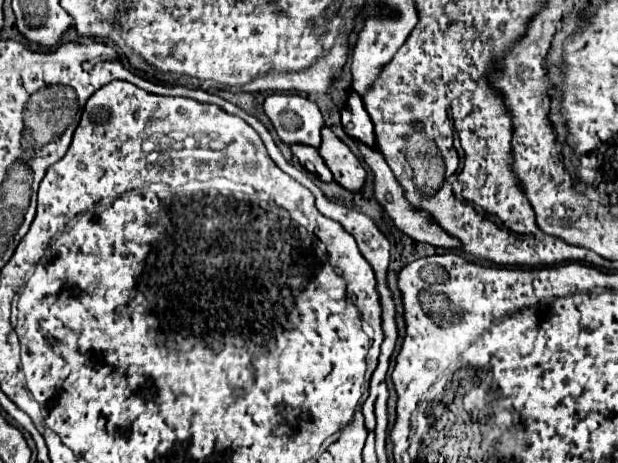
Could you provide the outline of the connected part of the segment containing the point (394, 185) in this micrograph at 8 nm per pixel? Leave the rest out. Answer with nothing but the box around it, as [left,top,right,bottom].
[359,144,461,250]

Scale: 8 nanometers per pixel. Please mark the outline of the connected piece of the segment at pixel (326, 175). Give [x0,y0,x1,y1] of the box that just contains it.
[291,146,333,182]

